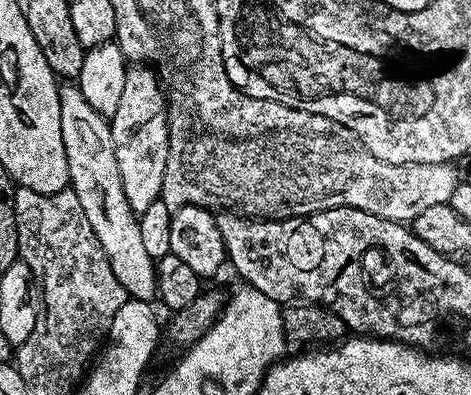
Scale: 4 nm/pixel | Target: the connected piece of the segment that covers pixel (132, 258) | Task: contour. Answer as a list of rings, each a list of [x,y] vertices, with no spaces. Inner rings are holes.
[[[66,82],[60,90],[59,121],[63,125],[63,149],[67,149],[71,190],[79,197],[79,205],[83,205],[83,213],[87,213],[87,221],[91,221],[91,229],[95,229],[95,237],[99,237],[103,253],[107,253],[111,273],[119,277],[119,285],[123,285],[126,296],[152,300],[157,293],[157,268],[147,249],[143,249],[138,216],[127,201],[127,193],[123,193],[110,120],[91,109],[76,82]]]

